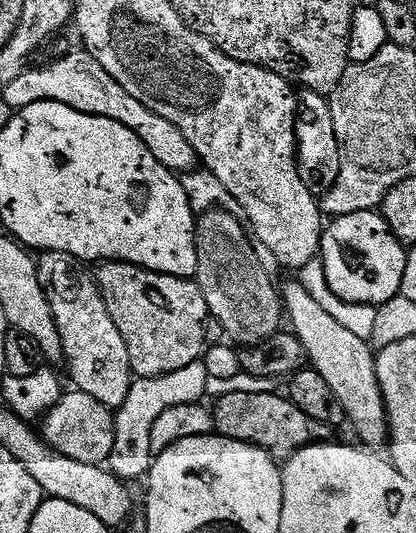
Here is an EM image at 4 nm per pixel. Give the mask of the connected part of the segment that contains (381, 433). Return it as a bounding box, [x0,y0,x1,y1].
[281,282,389,449]

